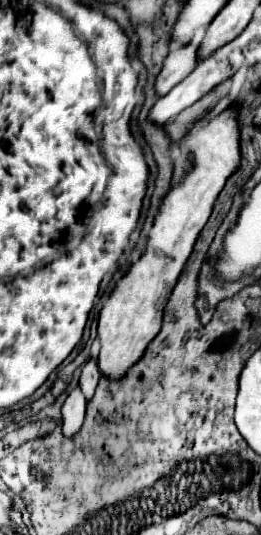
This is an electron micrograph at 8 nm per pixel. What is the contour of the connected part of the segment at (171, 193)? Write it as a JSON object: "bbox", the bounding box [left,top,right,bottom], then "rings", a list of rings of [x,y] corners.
{"bbox":[99,104,239,380],"rings":[[[229,104],[221,112],[213,114],[205,126],[187,132],[171,150],[171,186],[163,196],[159,212],[153,220],[153,228],[149,230],[143,246],[145,252],[115,284],[99,314],[99,368],[111,380],[123,378],[125,372],[143,356],[147,344],[159,334],[163,308],[193,250],[193,244],[207,224],[213,204],[227,178],[239,170],[237,116],[239,106]]]}

